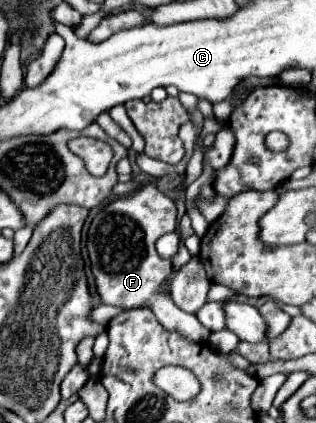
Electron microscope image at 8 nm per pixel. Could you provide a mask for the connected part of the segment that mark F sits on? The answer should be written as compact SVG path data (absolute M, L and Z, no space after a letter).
M146 184L134 194L110 202L92 220L86 242L96 292L102 304L112 304L126 310L136 306L150 306L150 310L166 330L177 331L190 340L203 343L207 341L210 331L195 315L180 310L172 302L170 294L164 292L164 282L172 274L172 264L158 256L154 244L160 236L174 230L176 206L158 190L156 184Z

